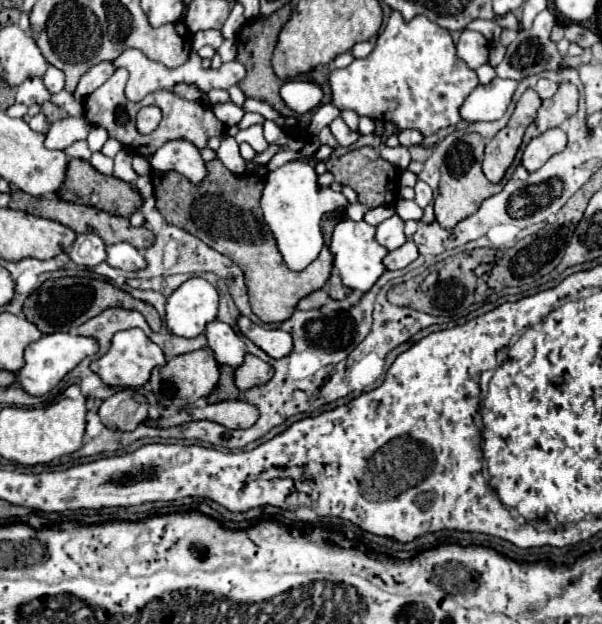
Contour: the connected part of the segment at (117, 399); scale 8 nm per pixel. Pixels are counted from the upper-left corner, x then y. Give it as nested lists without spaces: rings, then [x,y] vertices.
[[[123,389],[111,395],[101,405],[99,417],[101,417],[101,423],[109,429],[133,431],[137,425],[141,425],[147,419],[147,409],[149,409],[149,403],[141,393],[133,389]]]

